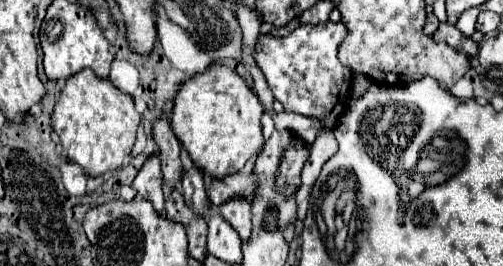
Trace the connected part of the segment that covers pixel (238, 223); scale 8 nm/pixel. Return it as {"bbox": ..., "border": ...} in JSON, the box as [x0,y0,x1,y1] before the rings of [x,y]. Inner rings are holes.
{"bbox":[219,197,251,241],"border":[[[233,197],[229,201],[225,201],[219,207],[221,215],[237,229],[241,241],[249,239],[249,229],[251,229],[251,207],[247,197]]]}

